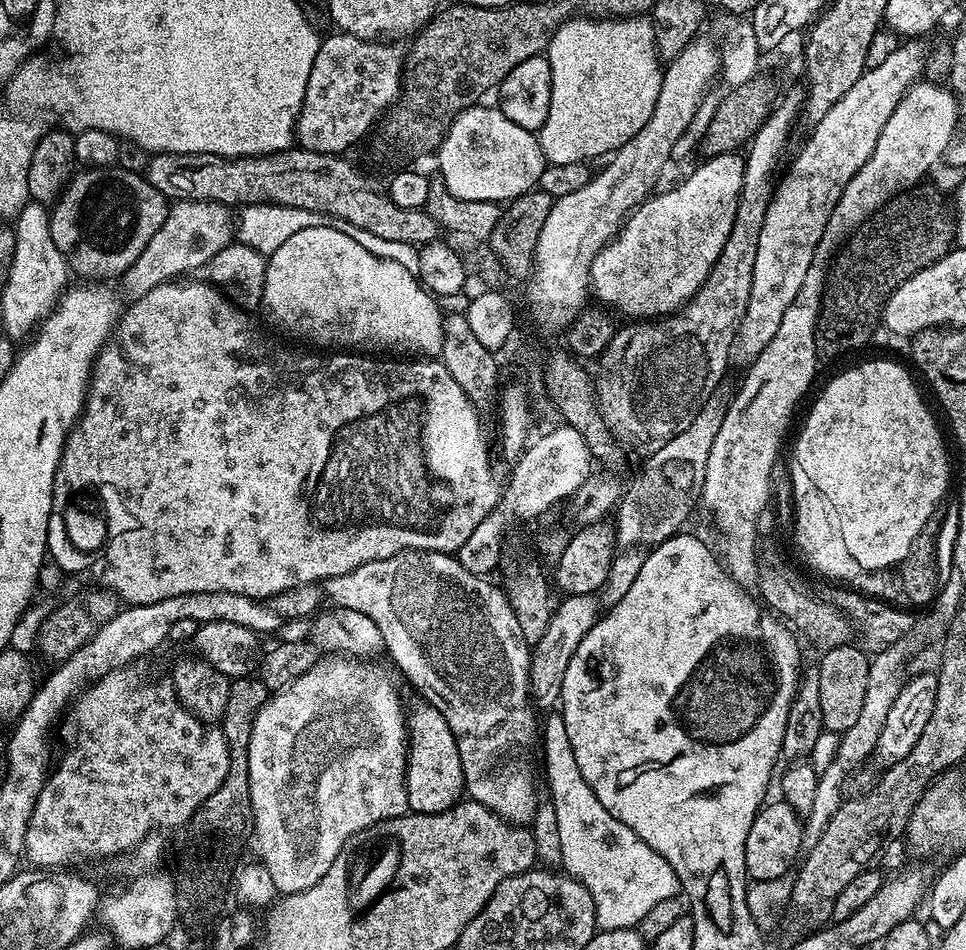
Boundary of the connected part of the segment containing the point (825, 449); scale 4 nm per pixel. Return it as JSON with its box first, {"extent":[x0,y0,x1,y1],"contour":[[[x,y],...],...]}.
{"extent":[794,360,948,573],"contour":[[[868,360],[865,364],[858,365],[857,368],[848,368],[845,372],[838,373],[821,390],[820,397],[813,402],[812,409],[809,410],[808,417],[805,418],[804,425],[801,426],[800,433],[796,436],[794,459],[799,464],[805,464],[809,474],[814,474],[816,484],[819,488],[824,488],[825,494],[834,496],[836,510],[840,512],[842,534],[848,539],[848,548],[852,548],[852,556],[856,556],[860,564],[868,564],[868,568],[874,569],[877,573],[884,568],[895,569],[902,562],[902,558],[910,554],[910,546],[914,546],[914,538],[918,538],[918,530],[922,530],[926,518],[930,518],[930,514],[934,513],[934,508],[945,499],[944,491],[948,488],[948,452],[944,449],[940,428],[936,425],[931,410],[924,405],[924,400],[920,397],[911,374],[902,365],[895,364],[892,360]]]}

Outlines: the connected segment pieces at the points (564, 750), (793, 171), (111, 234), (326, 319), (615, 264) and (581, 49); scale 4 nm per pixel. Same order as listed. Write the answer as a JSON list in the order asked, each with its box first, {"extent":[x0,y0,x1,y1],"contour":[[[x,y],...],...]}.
[{"extent":[542,714,681,930],"contour":[[[556,714],[548,721],[543,721],[542,734],[544,730],[544,772],[548,775],[547,791],[550,793],[553,804],[554,813],[558,818],[558,833],[561,843],[560,864],[563,871],[567,875],[574,877],[578,882],[582,882],[582,886],[586,886],[586,890],[590,890],[590,898],[594,898],[594,910],[596,911],[596,926],[600,930],[618,930],[619,928],[636,928],[642,918],[646,918],[646,914],[650,914],[650,906],[658,906],[658,902],[663,902],[665,898],[677,895],[681,891],[680,880],[674,874],[674,870],[670,866],[670,862],[666,862],[666,858],[662,858],[662,854],[658,854],[654,850],[650,850],[650,846],[646,846],[646,842],[642,842],[634,834],[634,830],[630,830],[630,826],[626,826],[622,822],[618,822],[618,818],[614,818],[602,806],[602,802],[598,802],[598,798],[594,794],[594,790],[590,790],[590,786],[586,782],[586,778],[582,778],[582,770],[578,770],[578,762],[574,759],[574,746],[570,746],[570,738],[566,734],[566,722],[563,715]]]},{"extent":[732,43,925,365],"contour":[[[901,43],[881,65],[865,70],[858,82],[830,106],[830,111],[811,125],[808,141],[789,166],[788,173],[781,180],[779,177],[766,210],[766,222],[762,222],[762,234],[758,234],[750,298],[732,339],[733,365],[753,364],[758,354],[770,346],[770,338],[778,334],[786,309],[798,298],[798,290],[802,290],[802,282],[806,282],[806,274],[814,266],[816,247],[820,239],[825,239],[830,214],[838,198],[842,198],[842,190],[846,190],[850,178],[874,154],[878,134],[882,134],[882,126],[894,114],[894,106],[902,100],[904,91],[921,79],[925,57],[912,44],[915,43]]]},{"extent":[50,167,170,282],"contour":[[[120,167],[77,171],[51,205],[50,238],[62,250],[69,269],[80,278],[104,282],[107,276],[123,277],[168,217],[170,201],[141,173],[139,176]]]},{"extent":[263,223,445,358],"contour":[[[327,223],[310,226],[306,230],[298,230],[278,250],[274,250],[267,257],[267,288],[264,291],[263,307],[289,332],[298,339],[308,339],[310,343],[317,344],[320,350],[347,350],[352,354],[403,354],[408,358],[436,358],[443,350],[443,326],[445,315],[440,314],[437,297],[424,287],[423,283],[414,274],[410,274],[404,267],[396,262],[387,261],[386,258],[375,257],[365,247],[354,242],[349,235],[344,234],[339,226],[327,228]]]},{"extent":[588,152,744,322],"contour":[[[736,152],[709,155],[705,160],[705,164],[698,165],[681,184],[674,185],[669,192],[657,191],[643,200],[627,216],[619,232],[594,258],[588,279],[591,295],[595,299],[597,296],[601,305],[609,304],[604,306],[617,308],[622,315],[633,316],[636,322],[648,322],[679,312],[704,285],[704,280],[712,272],[712,267],[726,246],[726,238],[730,238],[744,173],[743,159]]]},{"extent":[538,19,662,165],"contour":[[[651,19],[571,20],[563,24],[548,43],[550,62],[550,114],[538,130],[542,154],[549,165],[593,162],[616,151],[650,122],[662,86],[662,62],[656,55]]]}]

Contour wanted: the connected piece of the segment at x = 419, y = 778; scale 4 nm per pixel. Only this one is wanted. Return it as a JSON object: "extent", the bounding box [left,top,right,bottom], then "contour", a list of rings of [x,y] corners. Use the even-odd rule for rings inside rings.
{"extent":[404,696,464,813],"contour":[[[419,696],[407,701],[406,714],[408,749],[405,755],[404,784],[407,787],[408,809],[411,813],[444,812],[461,799],[464,790],[463,768],[455,736],[440,711]]]}

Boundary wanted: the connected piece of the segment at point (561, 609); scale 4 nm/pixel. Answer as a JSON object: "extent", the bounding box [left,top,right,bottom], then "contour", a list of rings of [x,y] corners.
{"extent":[529,595,598,708],"contour":[[[574,595],[563,597],[561,603],[553,609],[550,624],[546,632],[534,646],[531,655],[529,675],[529,695],[533,705],[540,708],[553,708],[559,703],[562,682],[565,681],[566,668],[570,664],[570,658],[581,644],[584,636],[595,627],[598,619],[597,605],[590,603],[589,595]]]}

